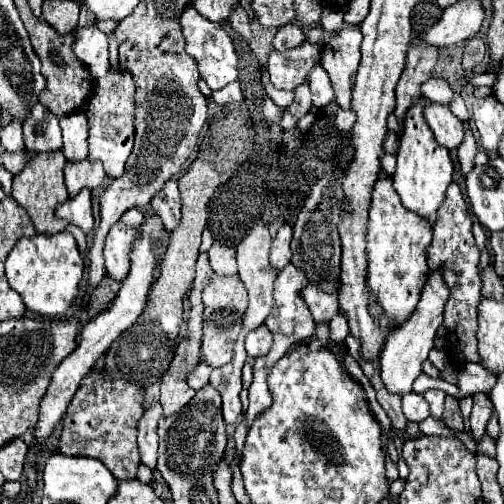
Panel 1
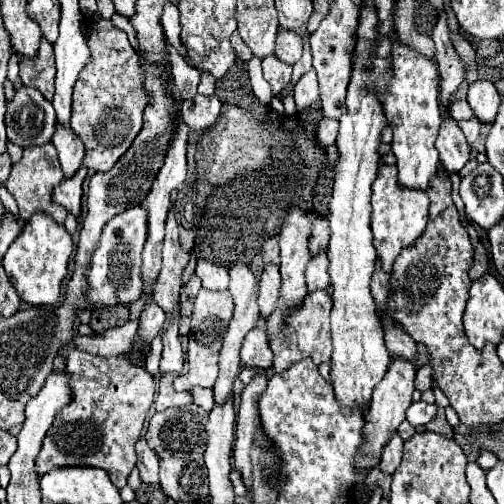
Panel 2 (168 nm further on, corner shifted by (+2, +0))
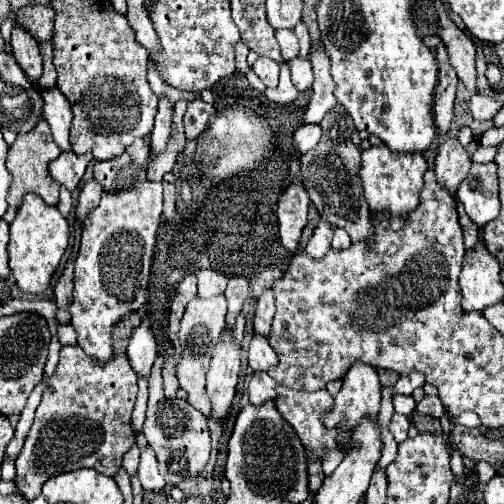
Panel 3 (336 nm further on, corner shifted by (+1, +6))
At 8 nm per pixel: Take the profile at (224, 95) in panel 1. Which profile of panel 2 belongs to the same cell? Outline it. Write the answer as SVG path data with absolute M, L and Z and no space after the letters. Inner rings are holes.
M197 94L191 100L183 100L181 116L191 130L205 130L217 120L219 110L221 110L221 100L217 96L205 98Z

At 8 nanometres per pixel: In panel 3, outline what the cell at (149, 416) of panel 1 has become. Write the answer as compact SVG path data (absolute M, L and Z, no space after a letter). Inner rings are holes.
M150 446L142 448L142 456L140 456L140 466L138 466L138 478L142 482L144 490L164 490L166 482L158 472L158 460L156 454Z

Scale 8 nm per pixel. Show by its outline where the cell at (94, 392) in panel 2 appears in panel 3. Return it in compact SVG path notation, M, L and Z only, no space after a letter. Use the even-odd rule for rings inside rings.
M64 346L56 374L42 394L34 424L16 460L14 482L22 496L34 500L48 478L78 468L100 466L100 474L114 478L122 468L124 454L136 446L132 428L136 394L138 376L128 354L114 354L108 362L98 362L80 346Z

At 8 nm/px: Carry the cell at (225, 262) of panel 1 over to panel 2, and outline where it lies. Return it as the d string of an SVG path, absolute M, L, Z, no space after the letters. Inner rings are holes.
M207 260L197 262L195 274L203 280L203 288L207 288L207 290L227 290L227 286L229 286L227 268L211 264Z

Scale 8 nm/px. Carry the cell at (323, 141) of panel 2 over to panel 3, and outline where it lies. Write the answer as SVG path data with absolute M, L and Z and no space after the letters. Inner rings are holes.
M304 124L294 132L294 146L300 154L312 150L322 138L322 126L320 124Z

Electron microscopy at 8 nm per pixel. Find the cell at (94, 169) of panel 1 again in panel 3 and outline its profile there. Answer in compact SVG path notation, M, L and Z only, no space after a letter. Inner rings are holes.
M52 88L50 92L42 92L42 98L46 100L44 108L44 120L50 124L54 142L62 152L70 152L70 128L72 128L72 110L68 100L62 96L58 88Z

